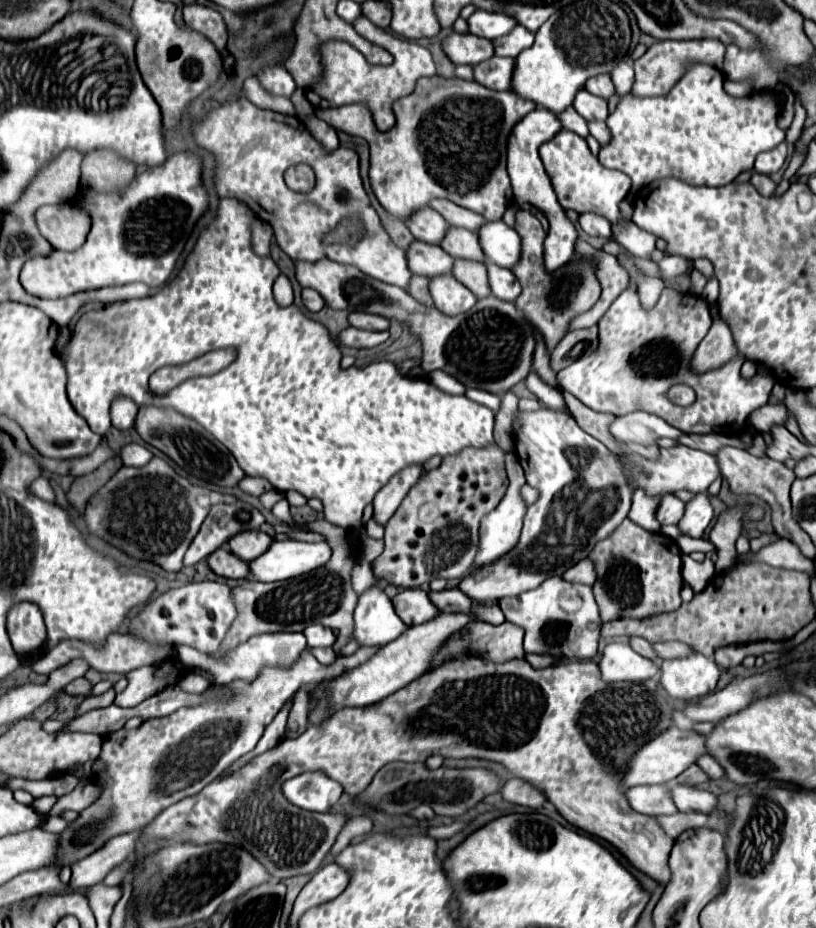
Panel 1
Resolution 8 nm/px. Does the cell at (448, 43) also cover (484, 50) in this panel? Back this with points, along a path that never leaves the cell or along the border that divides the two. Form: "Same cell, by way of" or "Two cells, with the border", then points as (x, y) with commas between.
Same cell, by way of (468, 58)

